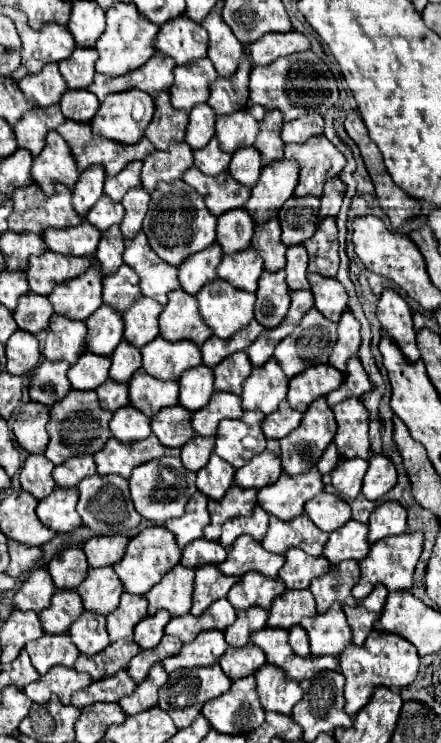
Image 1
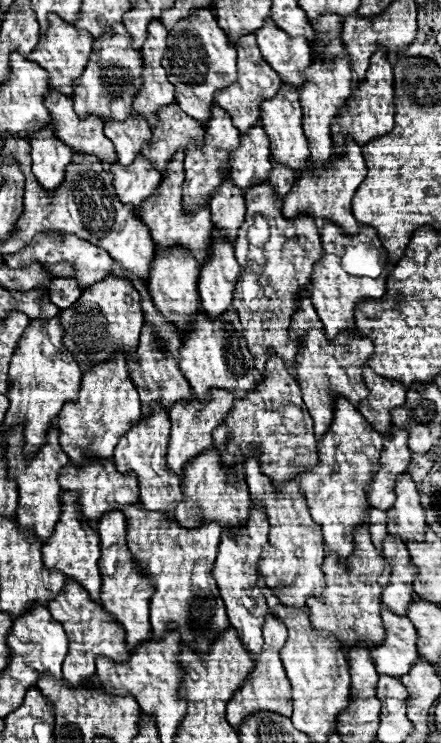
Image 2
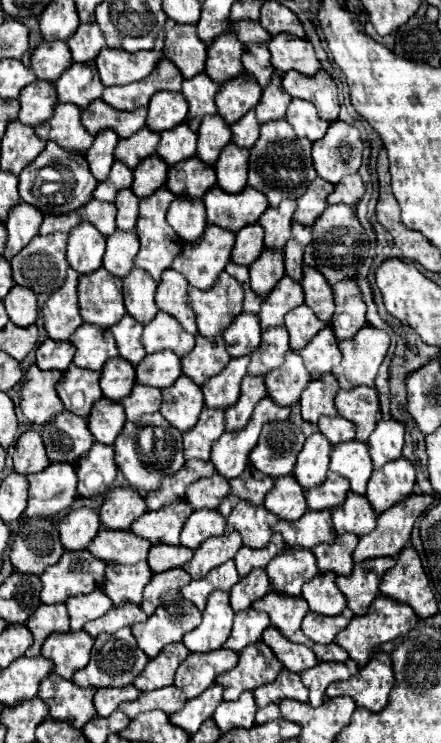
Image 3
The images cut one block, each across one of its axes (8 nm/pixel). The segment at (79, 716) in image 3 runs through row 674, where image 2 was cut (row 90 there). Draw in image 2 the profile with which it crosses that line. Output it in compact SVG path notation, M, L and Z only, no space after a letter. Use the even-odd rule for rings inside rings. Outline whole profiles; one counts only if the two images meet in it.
M54 88L48 90L44 98L48 112L52 114L52 124L56 126L56 136L72 146L76 152L92 154L100 160L116 160L114 144L102 132L102 120L98 116L80 118L72 108L72 96L64 96Z

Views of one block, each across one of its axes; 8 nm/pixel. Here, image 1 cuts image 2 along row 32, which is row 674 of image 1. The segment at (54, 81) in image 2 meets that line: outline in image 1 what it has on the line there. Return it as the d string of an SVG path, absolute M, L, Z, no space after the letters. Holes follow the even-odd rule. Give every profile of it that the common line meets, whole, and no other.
M56 666L56 668L50 668L50 672L40 676L36 682L28 684L24 692L36 704L46 704L52 694L56 694L62 704L68 704L70 696L86 688L90 682L92 680L88 678L86 672L76 672L74 668Z

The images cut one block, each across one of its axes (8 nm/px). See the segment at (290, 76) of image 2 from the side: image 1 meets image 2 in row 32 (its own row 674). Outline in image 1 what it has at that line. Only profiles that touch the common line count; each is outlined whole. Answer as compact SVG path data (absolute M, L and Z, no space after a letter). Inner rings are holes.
M264 664L256 672L258 694L264 704L264 710L290 714L292 708L302 700L302 688L298 680L286 678L284 670L274 664Z

